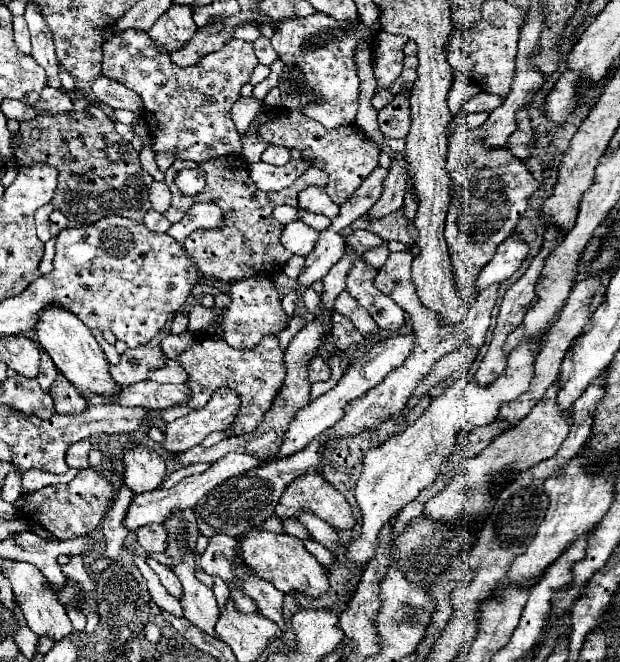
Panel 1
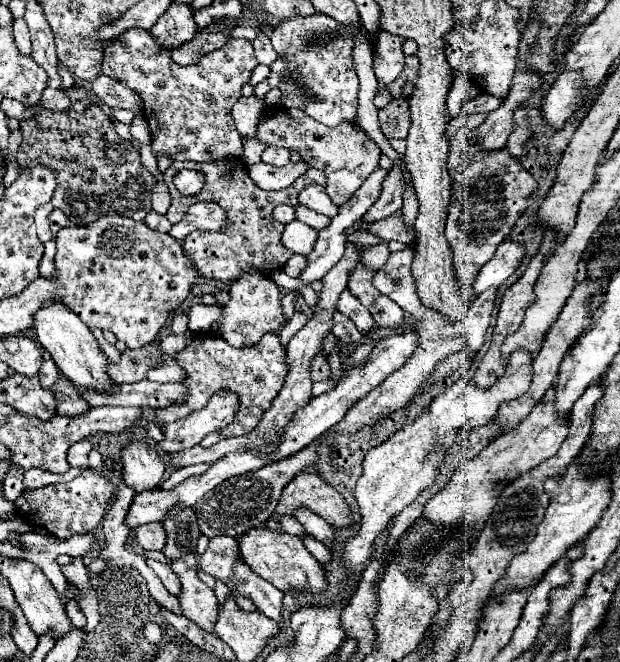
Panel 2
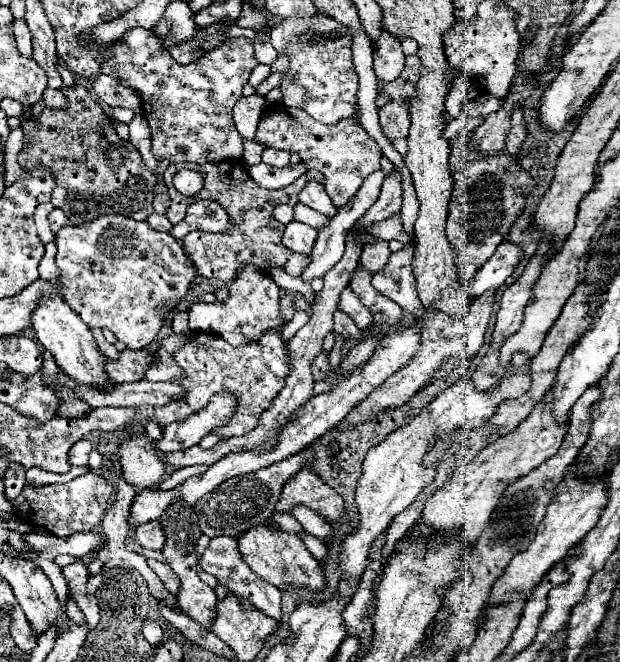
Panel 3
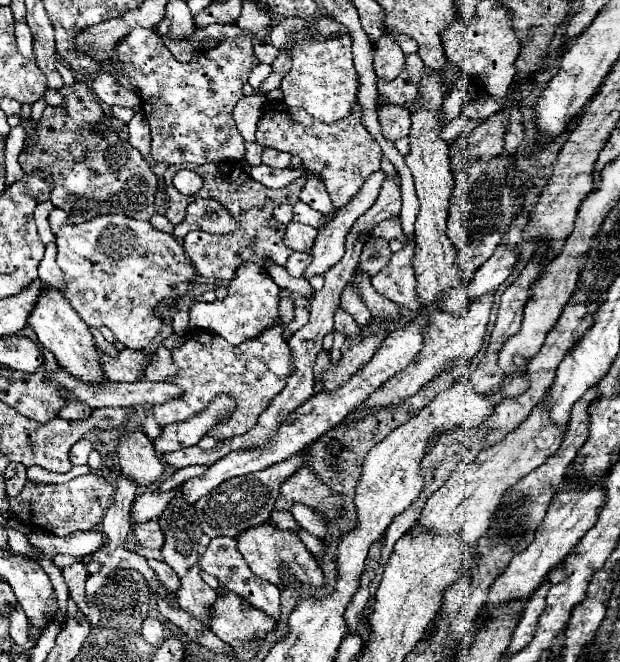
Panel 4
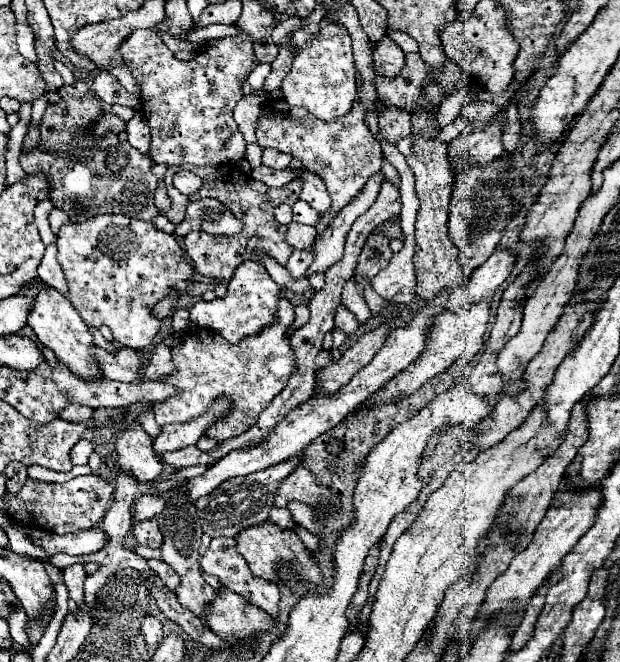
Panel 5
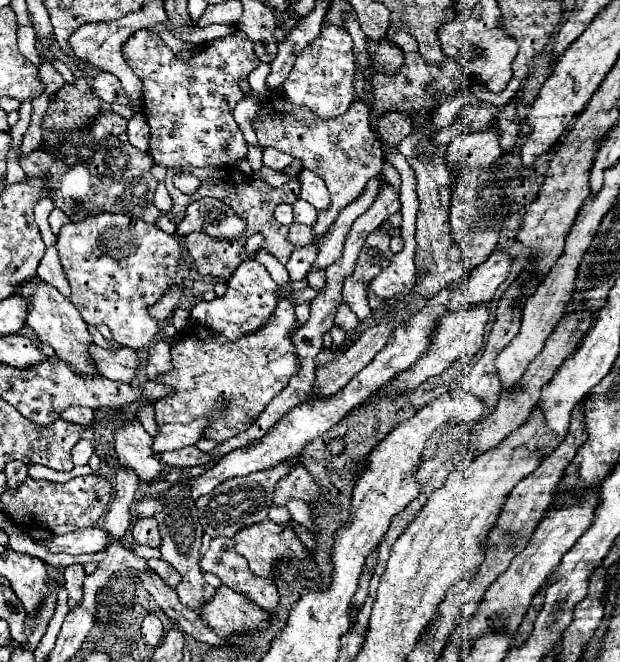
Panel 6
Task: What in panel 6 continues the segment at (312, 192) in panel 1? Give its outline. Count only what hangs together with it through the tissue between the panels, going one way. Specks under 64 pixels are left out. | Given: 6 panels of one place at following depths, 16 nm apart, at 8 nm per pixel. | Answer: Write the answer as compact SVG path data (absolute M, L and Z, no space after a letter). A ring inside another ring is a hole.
M304 168L304 172L300 172L300 182L302 182L302 192L300 198L306 200L308 204L312 204L316 210L328 210L330 206L330 196L326 190L326 184L322 182L322 178L310 170Z

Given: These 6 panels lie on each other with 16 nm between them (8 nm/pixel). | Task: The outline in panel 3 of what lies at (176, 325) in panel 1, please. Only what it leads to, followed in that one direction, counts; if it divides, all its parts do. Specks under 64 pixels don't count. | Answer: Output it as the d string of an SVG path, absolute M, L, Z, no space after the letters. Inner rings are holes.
M177 311L173 315L173 321L171 328L174 333L180 334L185 333L189 330L188 328L188 313L183 311Z

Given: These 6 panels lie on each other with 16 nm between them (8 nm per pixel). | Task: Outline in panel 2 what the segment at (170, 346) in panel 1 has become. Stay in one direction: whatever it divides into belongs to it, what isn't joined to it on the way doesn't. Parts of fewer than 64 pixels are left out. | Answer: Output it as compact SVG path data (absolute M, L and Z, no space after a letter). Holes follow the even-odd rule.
M187 331L182 334L171 334L161 341L160 346L174 359L179 351L186 348L186 346L192 342L193 336L194 333L191 331Z

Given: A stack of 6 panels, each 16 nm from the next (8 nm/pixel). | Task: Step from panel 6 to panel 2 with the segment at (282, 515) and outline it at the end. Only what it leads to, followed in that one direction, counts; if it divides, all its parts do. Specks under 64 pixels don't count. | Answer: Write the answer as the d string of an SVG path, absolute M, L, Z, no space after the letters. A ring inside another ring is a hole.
M276 514L276 520L282 524L282 530L284 530L286 534L294 534L294 536L298 536L298 538L308 536L308 532L304 530L304 526L302 526L296 518L292 518L292 516L278 516L278 514Z

